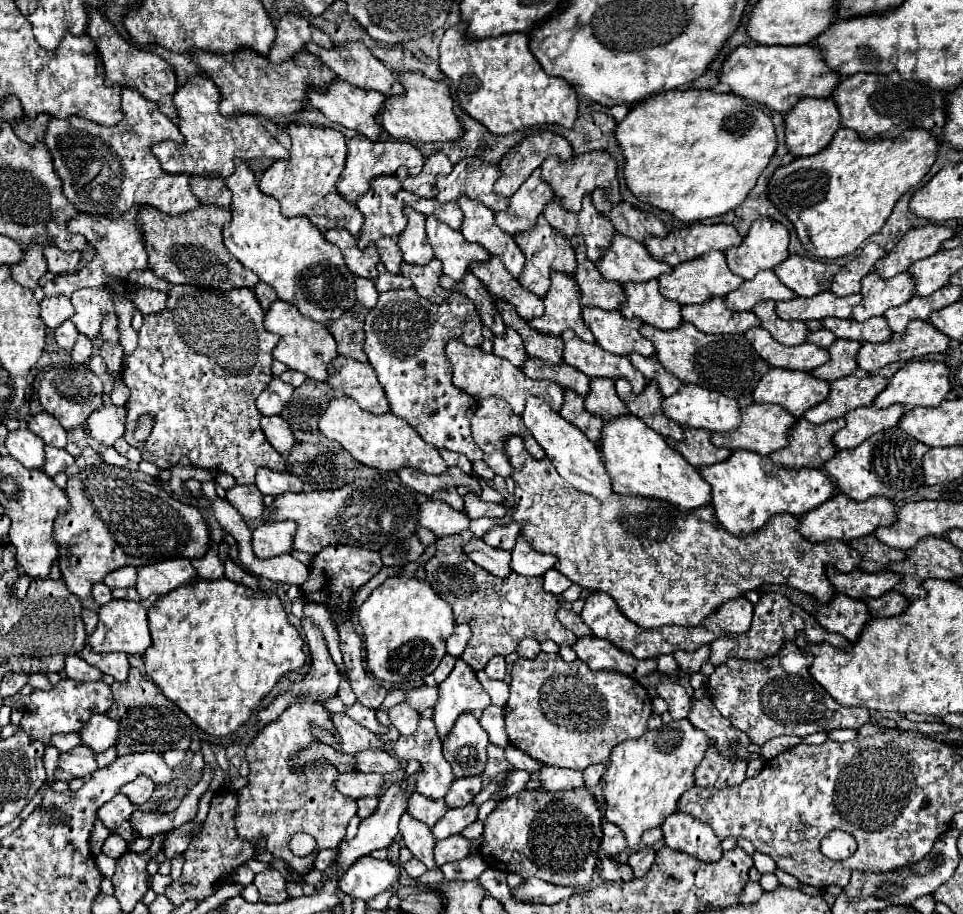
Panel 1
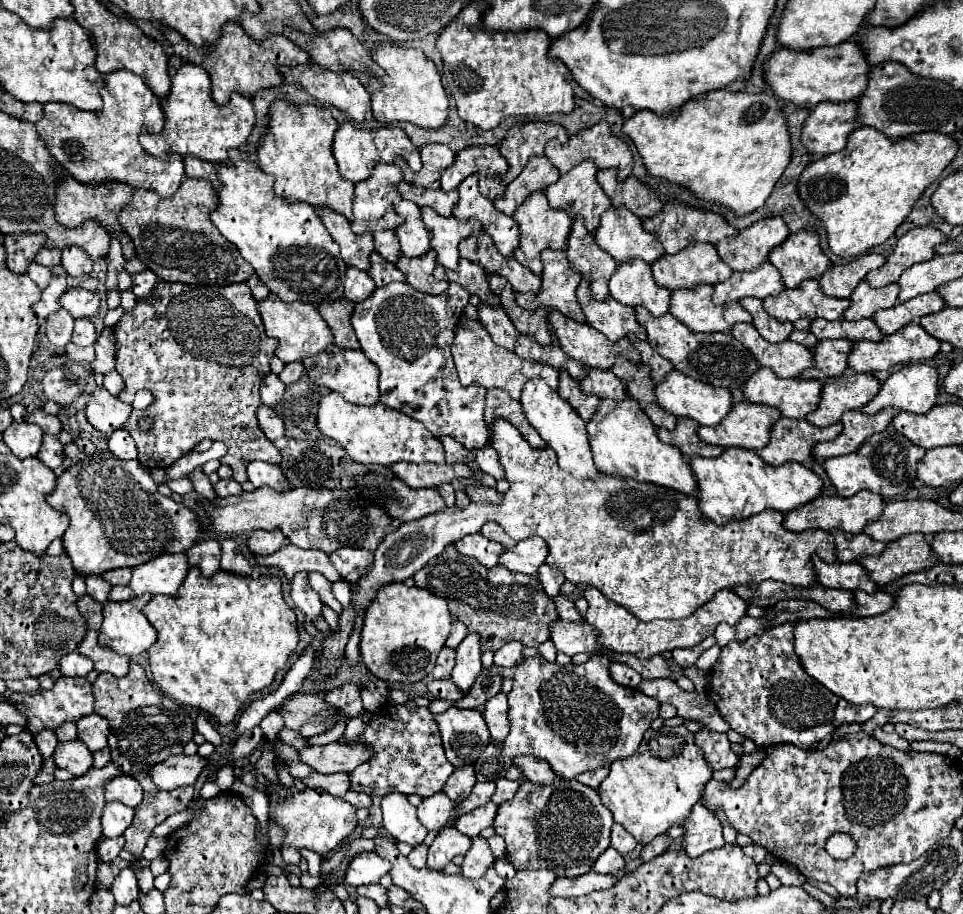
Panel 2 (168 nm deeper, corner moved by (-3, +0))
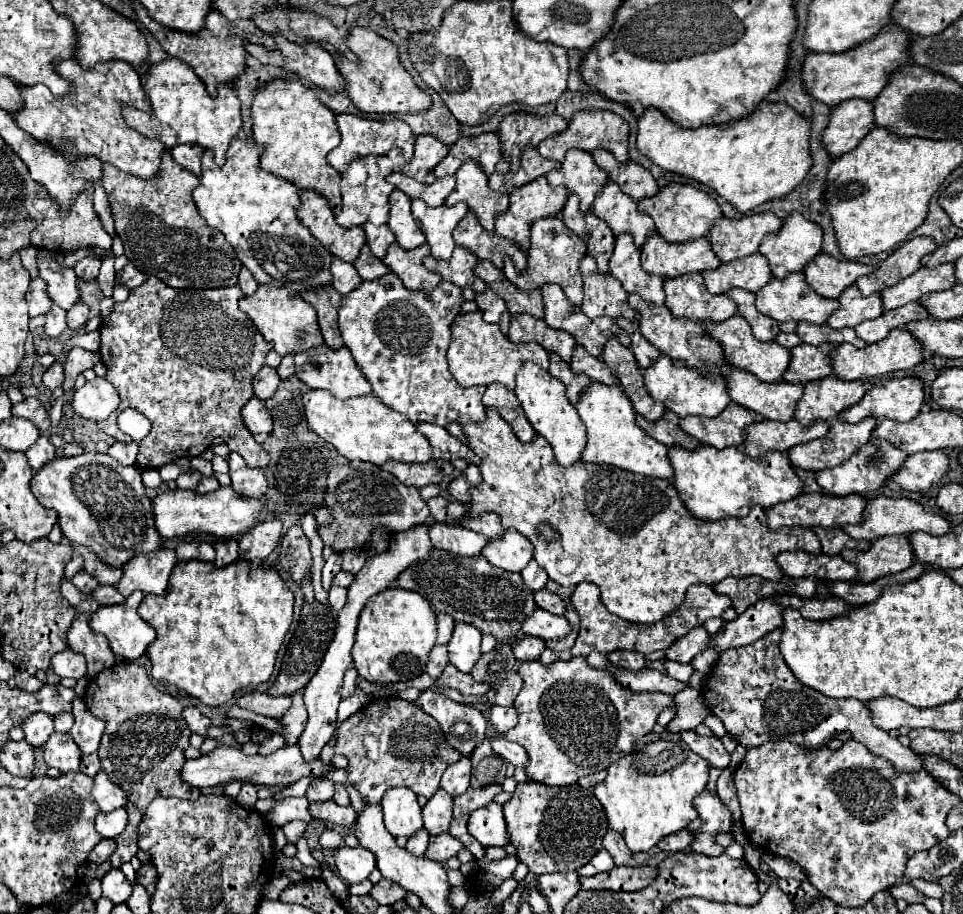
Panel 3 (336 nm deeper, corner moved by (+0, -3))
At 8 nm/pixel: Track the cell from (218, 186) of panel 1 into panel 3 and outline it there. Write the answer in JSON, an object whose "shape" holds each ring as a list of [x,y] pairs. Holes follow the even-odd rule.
{"shape":[[[183,143],[183,145],[177,145],[171,149],[173,153],[173,159],[175,163],[179,163],[183,169],[191,171],[193,175],[201,177],[201,153],[203,153],[203,147],[197,147],[195,143]]]}

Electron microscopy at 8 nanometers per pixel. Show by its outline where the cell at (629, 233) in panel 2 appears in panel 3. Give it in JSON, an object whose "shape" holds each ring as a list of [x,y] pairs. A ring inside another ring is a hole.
{"shape":[[[607,181],[593,203],[593,213],[603,219],[615,235],[631,233],[635,245],[641,247],[653,231],[653,219],[637,209],[635,199],[629,199],[613,181]]]}

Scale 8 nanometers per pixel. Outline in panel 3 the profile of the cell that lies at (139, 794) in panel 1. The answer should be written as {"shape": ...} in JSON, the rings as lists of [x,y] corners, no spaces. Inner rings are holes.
{"shape":[[[103,769],[93,779],[91,795],[103,813],[109,813],[117,807],[125,807],[127,803],[127,793],[121,787],[117,787],[115,783],[111,783]]]}

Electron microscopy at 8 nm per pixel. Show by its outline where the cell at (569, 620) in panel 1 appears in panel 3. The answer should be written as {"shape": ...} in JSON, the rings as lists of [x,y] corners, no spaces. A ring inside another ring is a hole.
{"shape":[[[541,589],[535,593],[535,601],[537,601],[537,607],[553,613],[553,615],[563,615],[565,613],[565,603],[561,601],[559,595],[555,593],[549,593],[547,589]]]}

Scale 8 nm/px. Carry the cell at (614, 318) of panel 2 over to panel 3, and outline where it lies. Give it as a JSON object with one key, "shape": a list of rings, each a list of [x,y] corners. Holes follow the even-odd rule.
{"shape":[[[585,255],[581,259],[581,277],[583,277],[583,313],[591,319],[595,317],[625,317],[633,323],[639,321],[639,315],[633,307],[627,303],[627,291],[613,279],[609,273],[601,275],[597,271],[595,259]]]}

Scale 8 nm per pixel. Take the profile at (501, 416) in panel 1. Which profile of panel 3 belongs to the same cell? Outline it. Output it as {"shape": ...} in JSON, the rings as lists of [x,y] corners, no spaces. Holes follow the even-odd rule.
{"shape":[[[491,383],[483,395],[483,405],[485,407],[495,407],[501,417],[513,427],[515,435],[521,441],[533,441],[535,439],[535,429],[527,421],[523,407],[515,399],[515,393],[509,391],[507,387],[501,387],[501,383]]]}

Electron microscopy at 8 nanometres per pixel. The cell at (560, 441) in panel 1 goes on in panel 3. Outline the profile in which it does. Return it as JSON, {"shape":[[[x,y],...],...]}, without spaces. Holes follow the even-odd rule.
{"shape":[[[525,363],[517,369],[517,387],[515,387],[515,395],[529,419],[529,423],[533,425],[533,429],[543,435],[555,453],[555,459],[561,465],[571,465],[575,461],[581,459],[581,451],[585,449],[585,425],[581,423],[581,417],[577,415],[575,407],[569,403],[569,399],[565,397],[565,385],[559,379],[553,379],[553,375],[549,375],[549,371],[541,371],[541,367],[537,367],[535,363]]]}

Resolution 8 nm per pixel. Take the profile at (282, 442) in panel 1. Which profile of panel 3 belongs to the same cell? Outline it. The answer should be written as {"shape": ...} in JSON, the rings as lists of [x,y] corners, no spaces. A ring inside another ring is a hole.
{"shape":[[[257,397],[249,399],[249,403],[241,409],[241,419],[251,433],[271,433],[273,429],[273,421],[267,413],[267,407]]]}

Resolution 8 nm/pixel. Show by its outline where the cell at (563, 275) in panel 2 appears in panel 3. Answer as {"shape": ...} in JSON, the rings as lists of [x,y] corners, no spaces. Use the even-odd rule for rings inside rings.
{"shape":[[[561,215],[555,217],[545,217],[539,221],[531,223],[531,235],[529,235],[529,255],[527,255],[527,269],[525,273],[517,273],[513,261],[505,259],[505,267],[503,273],[505,277],[521,291],[533,291],[533,289],[541,289],[545,283],[557,283],[565,295],[569,297],[569,301],[573,305],[581,305],[581,273],[579,273],[579,261],[585,255],[585,241],[571,233]]]}

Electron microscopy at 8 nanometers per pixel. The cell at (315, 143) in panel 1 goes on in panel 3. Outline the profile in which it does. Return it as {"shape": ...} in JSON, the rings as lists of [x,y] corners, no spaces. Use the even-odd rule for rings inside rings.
{"shape":[[[277,77],[257,87],[251,103],[253,139],[267,145],[261,155],[261,167],[279,175],[299,189],[315,189],[329,199],[333,213],[341,211],[341,173],[327,163],[327,153],[341,143],[339,129],[335,125],[335,113],[325,107],[311,87],[305,87],[299,79]]]}

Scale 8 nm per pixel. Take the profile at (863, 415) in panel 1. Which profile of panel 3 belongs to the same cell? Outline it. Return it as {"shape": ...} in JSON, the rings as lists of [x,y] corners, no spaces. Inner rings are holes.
{"shape":[[[867,417],[853,425],[837,419],[823,439],[815,439],[791,447],[787,451],[787,457],[793,467],[801,467],[801,469],[819,471],[819,469],[837,467],[869,441],[875,425],[877,423],[873,417]]]}

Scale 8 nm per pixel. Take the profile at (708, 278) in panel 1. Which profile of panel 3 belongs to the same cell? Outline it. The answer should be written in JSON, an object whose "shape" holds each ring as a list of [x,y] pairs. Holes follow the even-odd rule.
{"shape":[[[653,231],[653,235],[645,241],[645,247],[641,247],[641,263],[643,269],[653,275],[681,277],[693,271],[701,273],[707,269],[717,269],[721,261],[705,237],[685,243],[669,243]]]}

